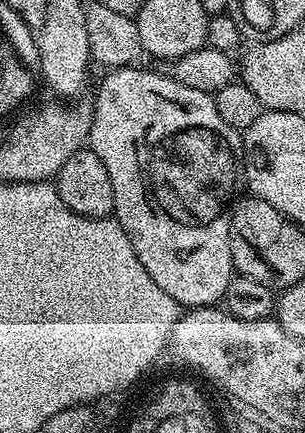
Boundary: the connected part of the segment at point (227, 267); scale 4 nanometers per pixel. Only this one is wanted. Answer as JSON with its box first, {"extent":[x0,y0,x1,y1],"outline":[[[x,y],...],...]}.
{"extent":[88,68,246,308],"outline":[[[114,68],[110,74],[98,86],[98,95],[92,101],[92,117],[90,119],[90,137],[88,139],[89,149],[100,156],[104,168],[108,172],[108,180],[112,180],[112,196],[114,197],[113,217],[124,228],[128,240],[132,240],[132,248],[144,264],[144,272],[156,280],[159,288],[164,288],[172,300],[178,302],[179,307],[193,308],[196,306],[212,306],[221,303],[226,296],[228,280],[234,277],[234,261],[230,251],[230,221],[232,220],[233,205],[238,201],[244,190],[246,181],[246,169],[244,168],[244,152],[242,151],[242,134],[237,130],[228,128],[216,112],[216,104],[211,95],[204,92],[196,92],[196,88],[187,88],[172,80],[165,72],[158,74],[154,70],[138,70],[139,68]]]}

